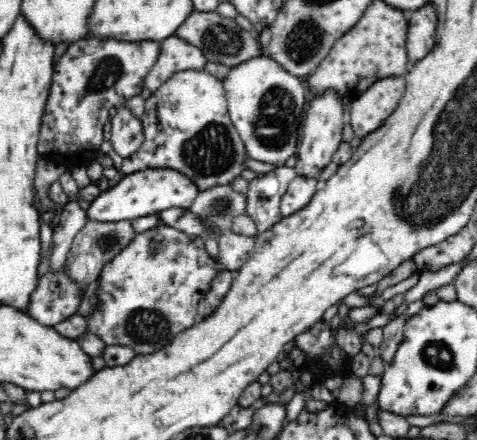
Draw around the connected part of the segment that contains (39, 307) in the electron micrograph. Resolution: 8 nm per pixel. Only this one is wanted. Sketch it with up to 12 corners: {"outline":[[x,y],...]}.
{"outline":[[46,273],[26,315],[47,327],[76,312],[83,292],[64,273]]}

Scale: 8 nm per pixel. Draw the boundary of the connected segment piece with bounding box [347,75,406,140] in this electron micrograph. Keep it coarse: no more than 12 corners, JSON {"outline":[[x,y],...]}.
{"outline":[[403,76],[372,84],[347,109],[360,140],[396,110]]}

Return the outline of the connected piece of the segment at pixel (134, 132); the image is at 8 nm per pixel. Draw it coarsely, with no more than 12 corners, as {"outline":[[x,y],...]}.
{"outline":[[124,106],[108,122],[112,147],[123,158],[145,140],[142,121]]}

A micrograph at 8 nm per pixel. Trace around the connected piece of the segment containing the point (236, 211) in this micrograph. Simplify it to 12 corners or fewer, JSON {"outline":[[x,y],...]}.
{"outline":[[230,184],[200,191],[188,211],[203,240],[232,231],[247,197]]}

